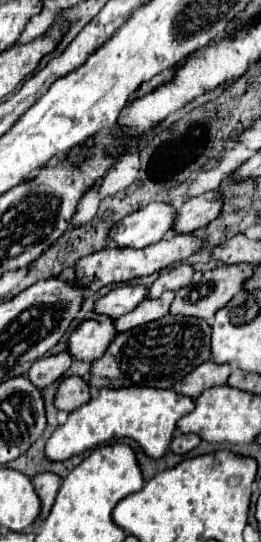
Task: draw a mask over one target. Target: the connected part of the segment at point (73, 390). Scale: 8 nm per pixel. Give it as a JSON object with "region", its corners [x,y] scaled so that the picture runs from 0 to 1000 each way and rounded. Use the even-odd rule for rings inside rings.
{"region":[[[264,694],[234,705],[234,712],[211,727],[211,749],[218,749],[218,756],[280,760],[303,749],[318,749],[341,734],[349,734],[341,708],[303,694]]]}

